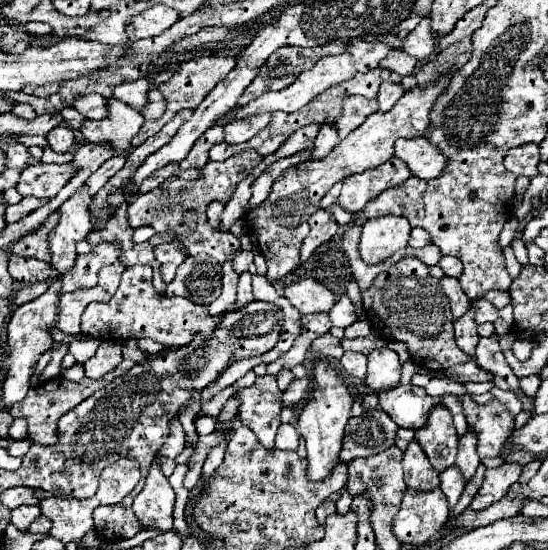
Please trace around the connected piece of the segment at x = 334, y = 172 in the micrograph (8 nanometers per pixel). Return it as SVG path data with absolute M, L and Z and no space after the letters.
M451 71L439 73L437 79L427 87L415 85L395 103L395 107L391 111L371 113L365 119L365 123L359 125L355 131L351 131L351 135L345 141L341 141L325 159L321 159L321 161L309 159L303 163L297 163L297 165L285 169L275 179L269 197L259 207L251 209L245 217L247 229L251 233L257 233L259 249L267 259L267 277L269 279L285 277L299 265L299 247L309 233L307 221L319 209L321 197L337 181L341 181L349 175L373 169L373 167L385 163L387 159L391 159L393 143L399 137L413 139L413 137L423 137L429 131L429 125L431 125L429 113L431 113L437 97L449 87L449 81L451 81Z

